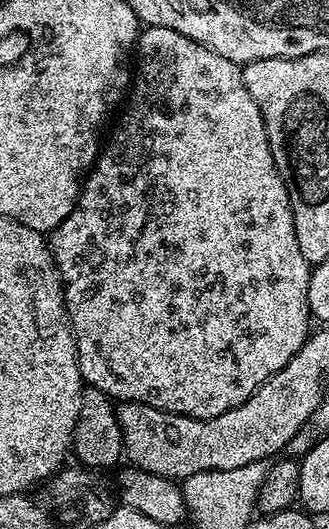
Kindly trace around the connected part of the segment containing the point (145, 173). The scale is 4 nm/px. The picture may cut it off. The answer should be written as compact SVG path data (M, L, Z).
M145 27L140 35L136 37L134 68L135 71L137 68L144 75L144 80L138 81L137 84L135 81L131 85L130 99L127 101L127 104L129 103L128 109L121 114L120 125L112 132L112 141L109 144L107 141L103 145L100 155L96 157L94 167L83 179L80 198L74 206L74 210L70 210L70 214L63 222L52 229L50 233L52 258L56 261L56 270L60 274L60 283L64 290L64 307L68 313L68 323L72 325L72 335L76 338L76 357L80 367L81 381L89 388L102 390L116 402L133 400L139 404L149 404L155 408L161 408L167 412L177 412L183 416L193 416L199 420L213 420L218 418L218 414L226 414L226 410L234 410L238 406L242 406L242 402L246 402L246 398L254 395L271 376L278 374L278 370L282 370L282 366L286 366L290 362L290 358L296 356L296 351L308 339L310 335L310 327L308 328L308 320L310 321L310 313L308 311L310 265L306 262L306 258L302 258L302 250L298 250L298 238L294 230L294 214L292 213L291 204L288 203L288 188L284 185L284 180L280 177L280 172L276 168L274 154L270 150L270 142L268 141L266 126L264 125L258 102L254 102L254 98L250 98L250 90L246 90L246 82L244 81L241 65L222 58L222 54L214 54L214 50L210 50L190 38L186 38L186 34L178 34L178 30Z

